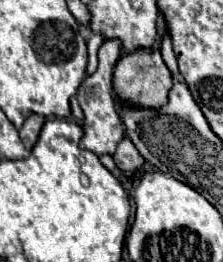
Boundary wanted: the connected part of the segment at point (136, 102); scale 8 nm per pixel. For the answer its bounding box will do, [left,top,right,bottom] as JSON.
[113,50,173,108]

